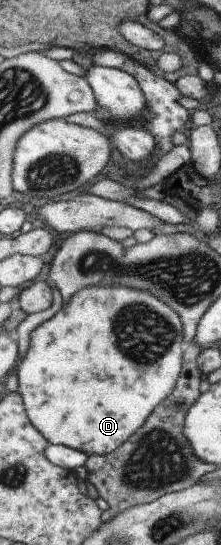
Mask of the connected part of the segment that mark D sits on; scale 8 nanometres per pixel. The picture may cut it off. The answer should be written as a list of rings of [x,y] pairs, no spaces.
[[[103,284],[75,294],[69,305],[31,332],[29,350],[18,366],[18,392],[35,428],[53,445],[106,456],[123,447],[179,383],[186,340],[181,316],[150,291]]]

